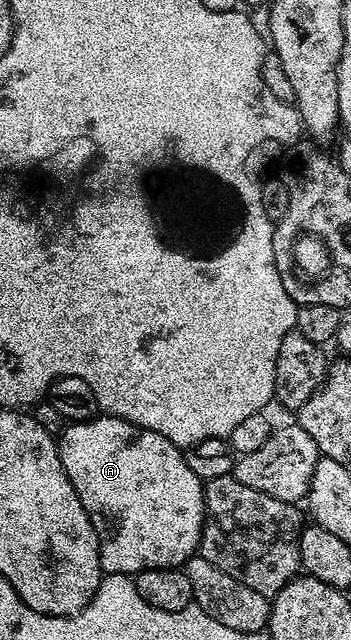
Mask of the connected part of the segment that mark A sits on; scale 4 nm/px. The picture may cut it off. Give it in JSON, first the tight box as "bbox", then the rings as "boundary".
{"bbox":[59,415,205,575],"boundary":[[[98,415],[92,417],[90,421],[74,421],[66,424],[59,437],[59,448],[61,450],[61,462],[69,477],[72,477],[73,486],[75,486],[78,495],[85,503],[85,510],[90,515],[96,515],[98,518],[101,516],[105,520],[105,529],[103,525],[103,532],[100,534],[102,574],[124,573],[126,575],[136,575],[145,569],[175,569],[184,566],[189,558],[198,552],[201,543],[201,531],[205,527],[203,482],[201,478],[195,475],[195,471],[191,471],[191,467],[187,467],[184,452],[175,443],[171,443],[171,439],[167,439],[150,429],[141,429],[138,425],[124,421],[122,417]]]}

